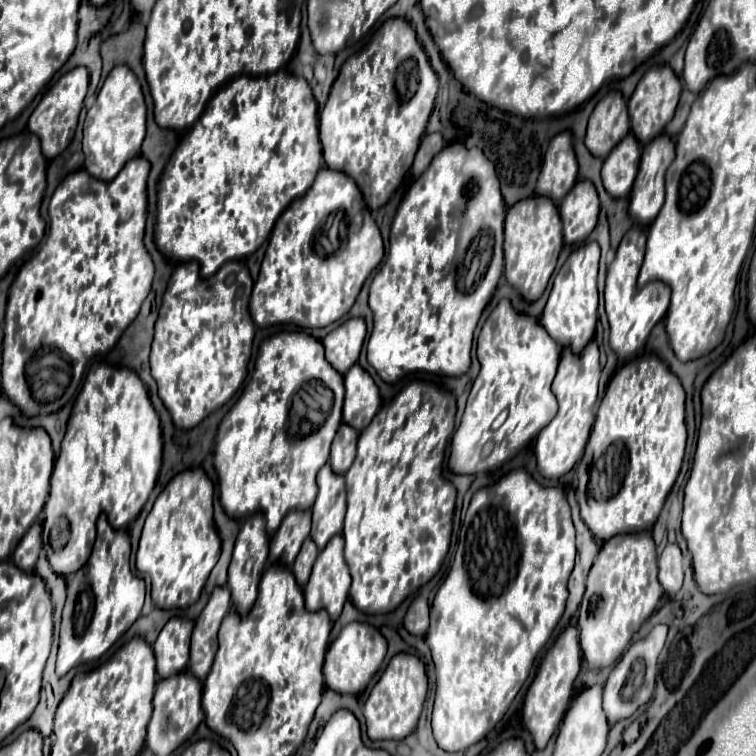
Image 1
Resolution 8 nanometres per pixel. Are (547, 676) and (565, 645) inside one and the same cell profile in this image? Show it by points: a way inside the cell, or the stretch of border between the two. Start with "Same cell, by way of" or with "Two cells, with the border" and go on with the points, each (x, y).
Same cell, by way of (545, 674)

